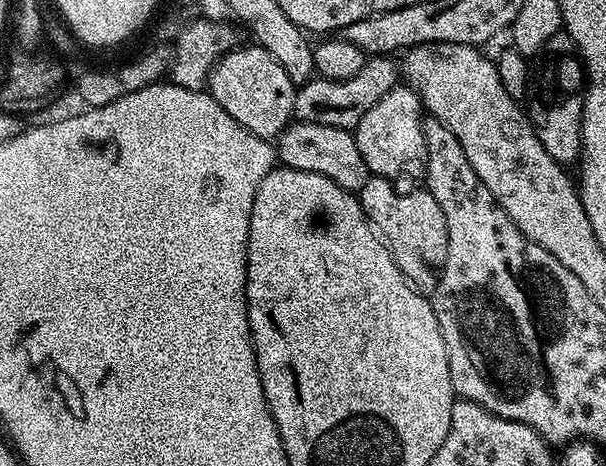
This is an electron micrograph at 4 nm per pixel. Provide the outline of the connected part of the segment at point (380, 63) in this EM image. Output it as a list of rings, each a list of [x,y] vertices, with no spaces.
[[[374,55],[367,60],[364,67],[360,67],[360,75],[356,75],[352,79],[330,81],[327,77],[315,76],[307,83],[297,86],[294,95],[294,117],[308,123],[324,123],[328,127],[340,127],[351,131],[357,129],[360,119],[364,119],[368,107],[375,105],[384,95],[388,95],[390,89],[399,84],[400,65],[397,60],[394,60],[395,58],[390,55]]]

